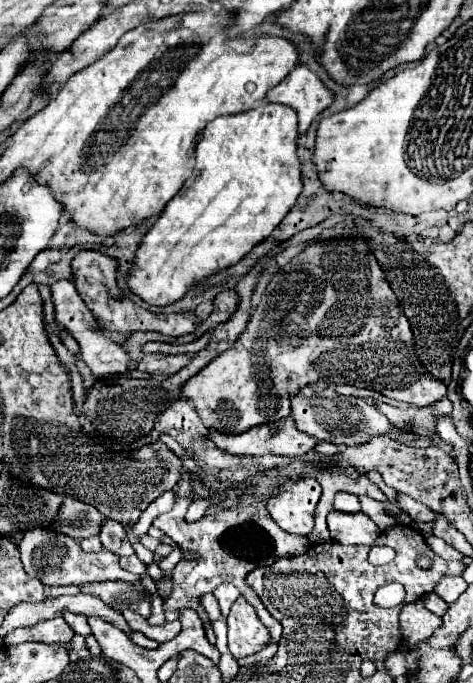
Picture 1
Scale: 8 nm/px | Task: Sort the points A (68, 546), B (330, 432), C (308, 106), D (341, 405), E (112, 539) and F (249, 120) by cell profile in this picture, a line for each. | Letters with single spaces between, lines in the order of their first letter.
A
B D
C
E
F

